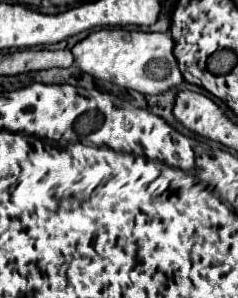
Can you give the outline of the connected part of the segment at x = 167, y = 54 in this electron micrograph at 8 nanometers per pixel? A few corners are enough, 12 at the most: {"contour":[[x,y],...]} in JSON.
{"contour":[[96,30],[72,48],[86,74],[142,94],[182,84],[174,40]]}

